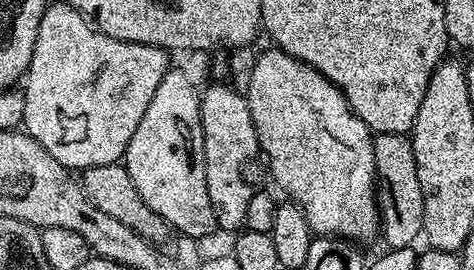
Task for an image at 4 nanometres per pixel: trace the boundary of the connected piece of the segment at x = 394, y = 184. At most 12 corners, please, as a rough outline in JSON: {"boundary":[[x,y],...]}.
{"boundary":[[374,134],[380,238],[413,247],[424,220],[416,152]]}

